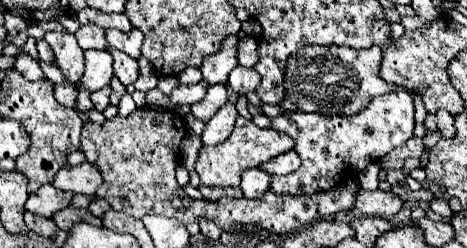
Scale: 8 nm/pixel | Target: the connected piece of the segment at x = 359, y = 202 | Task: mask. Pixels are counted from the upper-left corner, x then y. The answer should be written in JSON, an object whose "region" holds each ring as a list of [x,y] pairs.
{"region":[[[360,190],[360,194],[356,196],[356,204],[354,208],[360,210],[366,216],[380,216],[380,218],[390,218],[394,214],[398,214],[404,206],[402,198],[396,198],[396,194],[392,192],[382,192],[382,190]]]}

